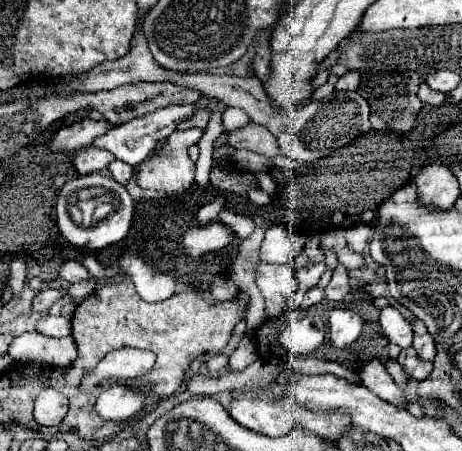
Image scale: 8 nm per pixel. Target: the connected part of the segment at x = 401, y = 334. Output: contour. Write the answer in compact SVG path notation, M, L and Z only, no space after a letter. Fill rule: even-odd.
M386 306L380 310L380 326L390 342L398 344L400 348L412 346L412 324L402 316L402 312L394 306Z

